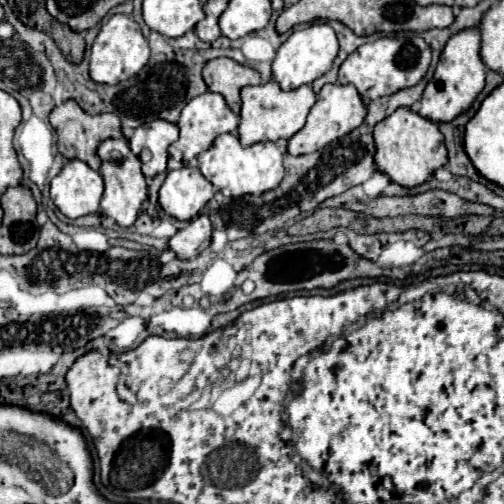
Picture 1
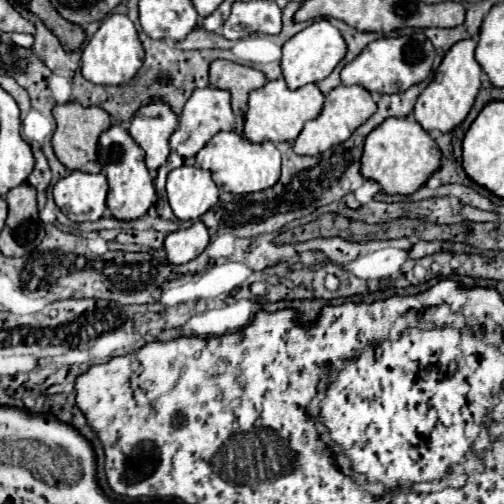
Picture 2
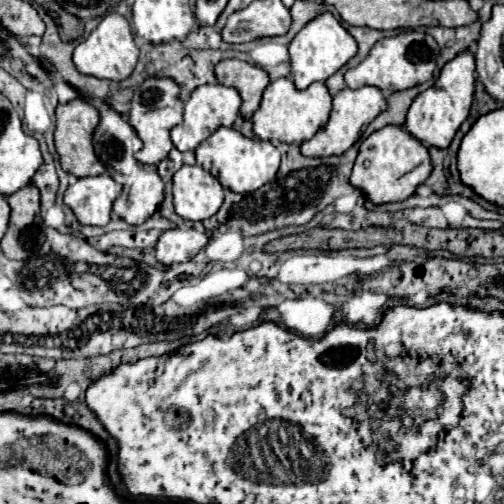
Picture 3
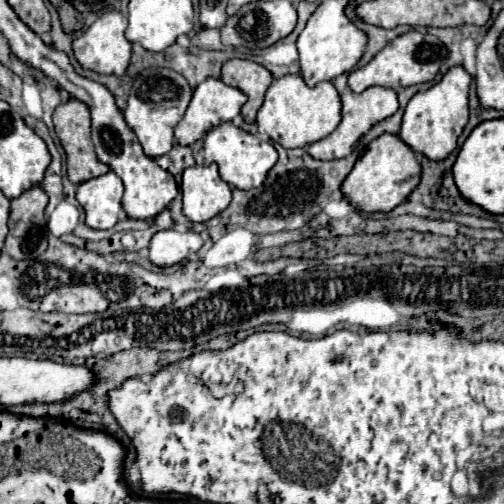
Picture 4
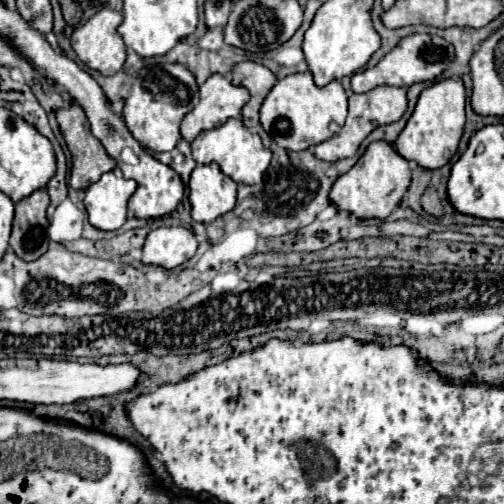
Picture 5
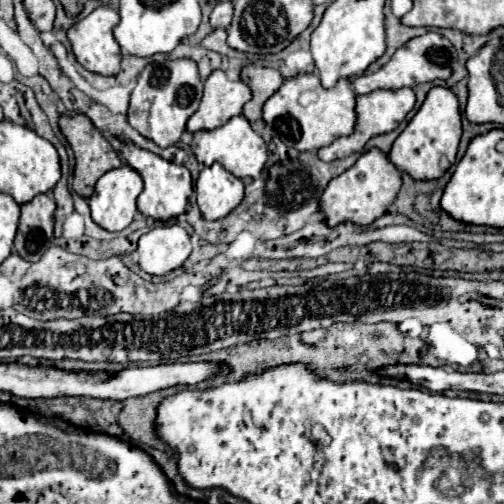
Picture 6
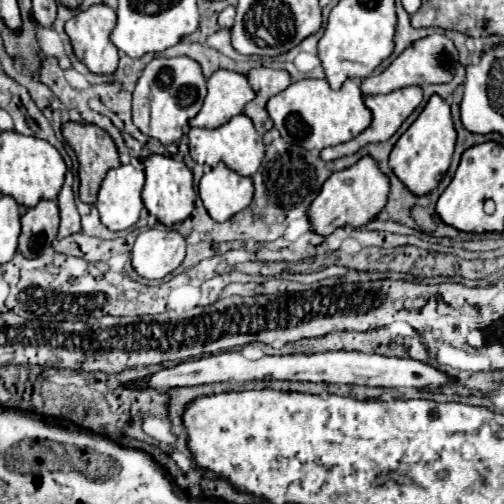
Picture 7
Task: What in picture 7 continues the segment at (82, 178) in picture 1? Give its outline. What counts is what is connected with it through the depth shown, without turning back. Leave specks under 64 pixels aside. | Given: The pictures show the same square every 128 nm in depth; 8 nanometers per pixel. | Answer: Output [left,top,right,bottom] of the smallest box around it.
[96,164,144,230]

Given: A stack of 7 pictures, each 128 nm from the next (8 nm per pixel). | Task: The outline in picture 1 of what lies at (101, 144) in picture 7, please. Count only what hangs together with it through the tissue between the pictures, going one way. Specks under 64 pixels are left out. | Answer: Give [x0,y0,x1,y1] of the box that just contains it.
[50,100,122,170]

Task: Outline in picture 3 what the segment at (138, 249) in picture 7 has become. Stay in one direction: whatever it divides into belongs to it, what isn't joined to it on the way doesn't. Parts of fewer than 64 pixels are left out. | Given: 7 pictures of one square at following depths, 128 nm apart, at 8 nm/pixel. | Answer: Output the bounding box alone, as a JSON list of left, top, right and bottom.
[156,228,208,264]

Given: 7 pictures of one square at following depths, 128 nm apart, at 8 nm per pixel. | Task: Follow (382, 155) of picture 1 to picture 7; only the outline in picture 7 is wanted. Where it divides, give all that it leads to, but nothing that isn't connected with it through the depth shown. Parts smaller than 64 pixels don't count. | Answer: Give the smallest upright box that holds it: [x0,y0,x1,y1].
[308,156,390,236]

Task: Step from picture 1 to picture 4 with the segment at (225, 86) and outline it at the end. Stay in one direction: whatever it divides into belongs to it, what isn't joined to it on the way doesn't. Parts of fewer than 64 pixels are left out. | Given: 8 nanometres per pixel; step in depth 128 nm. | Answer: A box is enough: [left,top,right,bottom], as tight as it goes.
[222,58,272,124]

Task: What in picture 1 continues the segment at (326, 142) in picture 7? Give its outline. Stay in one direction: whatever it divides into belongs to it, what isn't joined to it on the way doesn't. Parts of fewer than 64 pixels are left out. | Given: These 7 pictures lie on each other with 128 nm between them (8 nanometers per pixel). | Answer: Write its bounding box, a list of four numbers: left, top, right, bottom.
[238,80,316,148]

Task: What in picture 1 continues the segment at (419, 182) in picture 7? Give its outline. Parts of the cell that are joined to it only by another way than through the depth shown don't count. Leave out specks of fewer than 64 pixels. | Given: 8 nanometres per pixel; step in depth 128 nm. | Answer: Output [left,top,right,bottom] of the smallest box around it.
[420,28,486,122]

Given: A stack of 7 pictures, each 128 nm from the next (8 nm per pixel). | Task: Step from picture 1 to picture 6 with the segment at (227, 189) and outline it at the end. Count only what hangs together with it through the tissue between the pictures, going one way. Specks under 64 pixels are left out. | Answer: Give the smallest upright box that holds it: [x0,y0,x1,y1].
[192,116,268,178]

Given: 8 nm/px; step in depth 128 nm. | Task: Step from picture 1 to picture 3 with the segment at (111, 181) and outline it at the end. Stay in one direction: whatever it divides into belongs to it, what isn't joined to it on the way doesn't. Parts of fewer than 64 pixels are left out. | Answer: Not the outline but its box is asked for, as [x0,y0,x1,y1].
[94,102,164,224]

